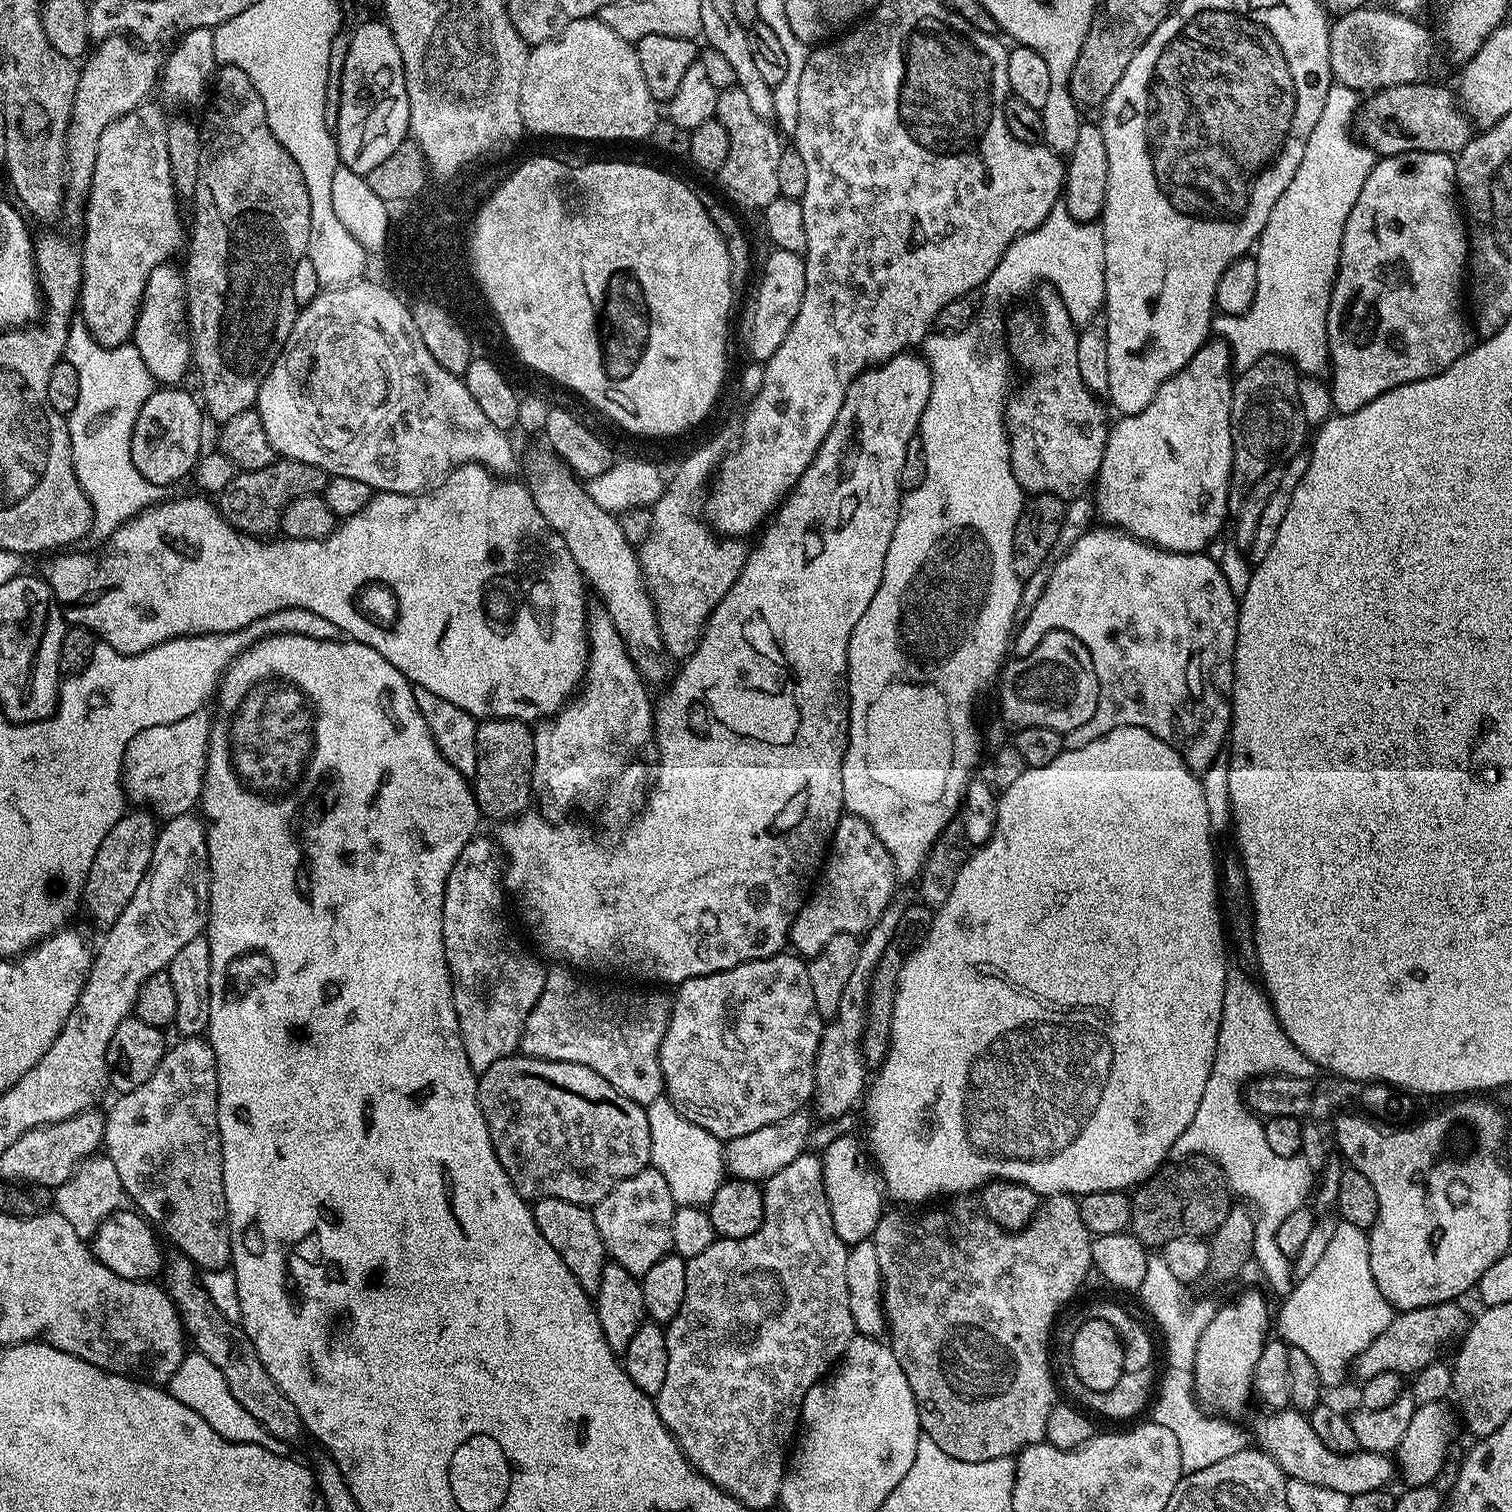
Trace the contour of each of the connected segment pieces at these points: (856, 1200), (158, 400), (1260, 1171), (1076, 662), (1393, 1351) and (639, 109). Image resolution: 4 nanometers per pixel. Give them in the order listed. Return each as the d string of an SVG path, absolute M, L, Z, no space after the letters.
M855 1135L838 1137L819 1153L824 1189L830 1206L830 1218L834 1222L834 1230L838 1238L849 1246L871 1237L886 1208L884 1205L886 1189L882 1177L879 1171L870 1167L867 1159L864 1161L860 1157L862 1144L861 1141L859 1144L856 1139Z
M160 386L157 387L150 394L150 398L146 398L146 402L142 406L142 410L138 414L136 419L136 425L134 426L134 434L132 435L132 459L137 466L137 469L141 472L142 477L146 478L152 484L158 484L161 486L171 486L175 480L180 480L184 475L189 475L190 470L195 469L198 461L198 451L196 452L196 404L198 408L198 400L191 396L188 392L183 392L183 387L180 386Z
M1236 966L1229 967L1228 992L1225 1001L1223 1031L1220 1033L1219 1055L1216 1060L1216 1070L1210 1074L1206 1082L1204 1100L1198 1102L1198 1110L1194 1110L1194 1118L1186 1130L1174 1142L1171 1155L1176 1158L1207 1158L1212 1160L1224 1171L1225 1178L1237 1197L1245 1196L1252 1200L1255 1222L1260 1228L1268 1228L1268 1236L1272 1234L1272 1224L1276 1220L1285 1221L1286 1214L1294 1214L1294 1210L1305 1207L1310 1196L1310 1189L1314 1184L1314 1173L1302 1158L1278 1158L1274 1150L1266 1142L1266 1134L1261 1117L1248 1109L1242 1093L1246 1085L1257 1076L1271 1076L1273 1074L1308 1074L1313 1071L1314 1065L1286 1038L1282 1026L1276 1017L1276 1011L1268 1001L1264 990L1257 981L1247 976L1242 969Z
M1048 632L1046 638L1042 638L1038 646L1034 648L1034 652L1027 654L1026 657L1015 657L1009 659L1007 663L1000 669L998 677L998 685L1000 684L1000 712L1004 715L1004 720L1008 724L1013 724L1013 729L1029 728L1030 726L1042 726L1049 728L1058 733L1066 733L1074 730L1078 726L1082 726L1082 722L1090 722L1090 718L1094 714L1094 710L1098 706L1098 678L1094 674L1094 662L1090 658L1090 654L1086 650L1086 646L1082 646L1082 642L1074 634L1069 632Z
M1449 1302L1393 1315L1386 1330L1378 1338L1374 1338L1374 1342L1370 1342L1366 1349L1356 1354L1350 1365L1351 1375L1356 1375L1357 1381L1363 1382L1375 1378L1378 1374L1399 1372L1401 1377L1408 1378L1422 1371L1439 1357L1436 1355L1451 1340L1459 1341L1468 1331L1470 1316L1467 1316L1460 1306L1459 1303Z
M598 18L575 20L564 27L563 32L555 40L548 40L545 44L537 44L529 51L526 70L522 78L522 98L520 99L520 113L525 129L530 133L537 132L540 136L569 136L572 140L596 140L592 142L604 142L600 140L640 140L651 137L654 126L658 123L656 116L658 101L650 94L646 86L646 78L642 74L642 65L638 63L636 45L626 38L618 38L610 26L603 24Z

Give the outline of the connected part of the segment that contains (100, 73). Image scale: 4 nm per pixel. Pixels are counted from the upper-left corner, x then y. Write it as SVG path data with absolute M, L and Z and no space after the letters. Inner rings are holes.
M127 35L106 38L99 41L95 48L79 69L72 120L65 135L64 163L68 204L83 205L87 201L94 178L94 158L98 154L98 138L102 138L102 130L106 130L110 122L125 116L127 112L133 112L137 106L145 103L149 99L148 91L157 87L162 75L162 56L159 56L156 50L137 46Z

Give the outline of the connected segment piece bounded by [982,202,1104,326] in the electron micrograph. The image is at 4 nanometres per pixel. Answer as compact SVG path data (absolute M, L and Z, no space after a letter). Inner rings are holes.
M1057 202L1056 205L1050 210L1050 214L1045 218L1038 227L1029 232L1021 232L1019 236L1016 237L1010 247L1006 250L1006 254L1002 254L1002 258L998 262L998 266L994 266L994 270L988 276L988 279L984 281L982 285L982 293L984 292L984 300L988 304L1004 304L1007 300L1012 299L1014 296L1020 296L1028 287L1031 286L1035 280L1044 280L1040 282L1047 282L1051 287L1055 288L1059 292L1062 299L1064 299L1064 305L1066 310L1070 314L1072 321L1077 324L1077 326L1083 326L1092 320L1104 306L1104 229L1099 223L1089 222L1086 220L1076 220L1073 216L1069 216L1066 206L1062 202Z

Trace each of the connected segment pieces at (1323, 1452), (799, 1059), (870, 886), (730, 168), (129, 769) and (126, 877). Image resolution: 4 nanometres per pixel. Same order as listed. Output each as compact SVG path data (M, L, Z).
M1273 1411L1265 1420L1257 1422L1254 1440L1274 1458L1274 1462L1278 1462L1285 1476L1302 1482L1314 1482L1318 1486L1326 1486L1328 1490L1338 1490L1338 1494L1354 1497L1375 1488L1387 1489L1392 1476L1394 1480L1394 1460L1391 1455L1363 1450L1351 1452L1349 1456L1334 1454L1334 1450L1326 1450L1326 1446L1322 1446L1322 1438L1314 1434L1311 1419L1302 1412Z
M781 954L765 960L751 960L745 964L734 966L730 970L722 970L709 976L690 978L675 989L670 1022L666 1026L666 1034L662 1038L662 1046L660 1047L660 1065L664 1075L666 1096L675 1108L679 1108L683 1112L686 1119L702 1126L702 1130L714 1134L721 1142L742 1138L744 1134L754 1134L754 1130L762 1130L762 1126L782 1122L786 1118L790 1118L790 1114L801 1111L807 1100L809 1103L813 1099L816 1089L814 1062L826 1020L825 1017L818 1014L818 1006L814 1006L814 990L810 987L807 963L799 955L788 955Z
M845 814L840 817L826 853L822 871L792 923L790 944L801 957L819 954L826 942L838 934L859 937L880 921L880 916L893 901L892 891L898 885L892 859L880 839L862 818Z
M739 86L725 88L717 95L715 119L720 120L722 126L726 126L726 134L730 134L730 154L726 154L726 162L720 168L718 179L733 200L731 203L756 210L770 206L770 202L780 196L778 160L782 151L781 133L769 121L754 114L750 101Z
M201 710L190 714L186 718L182 718L178 722L170 722L166 726L152 726L146 730L142 730L132 741L128 744L128 749L124 755L124 775L122 777L124 781L124 794L129 801L134 802L133 805L143 806L145 809L151 810L157 817L171 818L173 816L186 816L189 815L199 805L200 802L200 789L204 787L204 766L206 763L206 757L208 755L208 735L212 733L213 721L208 720L207 711Z
M142 808L132 811L121 816L106 834L84 883L83 911L88 911L89 918L96 924L104 924L103 926L112 925L120 917L122 910L126 910L130 898L134 898L134 890L138 890L138 882L142 882L145 877L150 858L153 857L160 829L157 819L151 811Z

